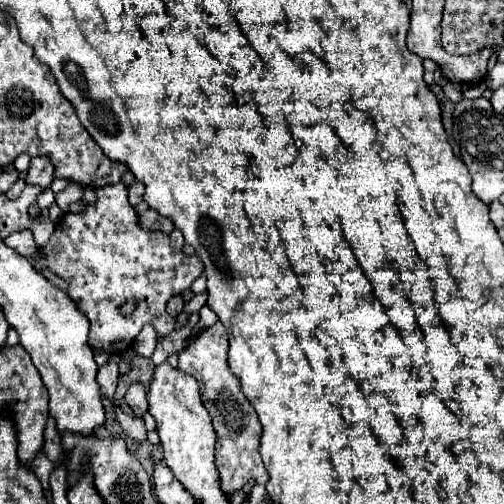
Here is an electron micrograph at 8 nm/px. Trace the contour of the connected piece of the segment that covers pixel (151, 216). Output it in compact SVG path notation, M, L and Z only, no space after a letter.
M151 208L139 216L139 226L143 230L157 230L157 232L165 232L165 234L171 234L171 230L173 230L173 222L165 216L159 216L159 212L155 212Z

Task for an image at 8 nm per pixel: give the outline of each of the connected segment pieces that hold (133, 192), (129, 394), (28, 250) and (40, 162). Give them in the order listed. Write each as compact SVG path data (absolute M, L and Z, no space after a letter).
M133 182L129 186L129 202L133 206L137 206L137 204L143 202L143 194L145 194L145 184L143 182Z
M131 384L129 390L125 392L125 402L133 408L137 416L143 416L147 412L147 392L143 384Z
M19 230L19 232L13 232L11 236L5 238L5 242L9 242L11 248L15 248L21 256L27 256L27 258L31 258L31 256L37 252L37 246L35 246L35 242L33 242L31 230Z
M47 156L31 158L31 166L29 166L29 172L27 172L27 182L29 184L39 184L39 186L49 186L53 182L53 164Z

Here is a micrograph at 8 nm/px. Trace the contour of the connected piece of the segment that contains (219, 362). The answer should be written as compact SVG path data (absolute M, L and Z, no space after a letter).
M215 322L211 328L205 328L179 354L179 370L195 376L195 380L201 386L201 400L213 418L213 428L217 430L215 462L221 474L221 488L227 496L231 496L237 488L243 488L249 480L265 484L269 476L259 456L261 424L257 420L255 408L243 396L239 380L235 380L235 376L227 366L227 350L229 350L229 334L221 322Z

